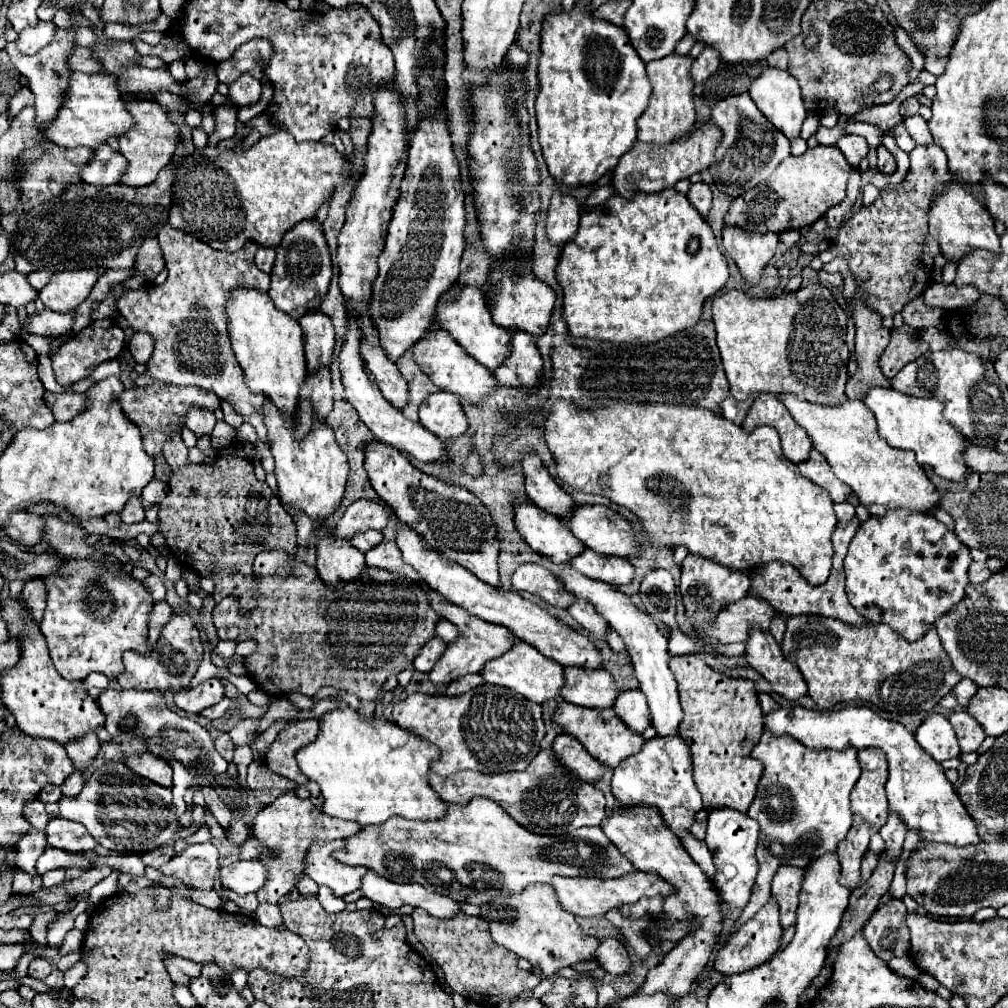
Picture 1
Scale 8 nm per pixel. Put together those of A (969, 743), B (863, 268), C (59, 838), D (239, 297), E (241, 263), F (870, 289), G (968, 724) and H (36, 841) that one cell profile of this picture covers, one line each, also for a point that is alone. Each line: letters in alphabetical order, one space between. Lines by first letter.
A G
B F
C
D
E
H

